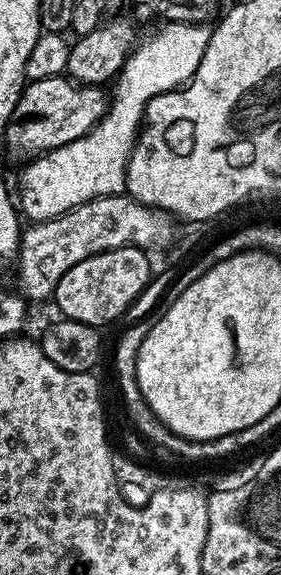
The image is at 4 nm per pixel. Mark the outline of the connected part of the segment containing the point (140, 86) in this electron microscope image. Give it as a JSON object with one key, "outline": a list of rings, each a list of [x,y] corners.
{"outline":[[[165,22],[165,25],[158,30],[154,36],[149,36],[146,38],[145,42],[140,42],[130,51],[128,59],[125,60],[123,67],[118,72],[113,86],[115,86],[113,92],[111,90],[111,97],[106,107],[106,112],[102,116],[99,123],[97,123],[91,132],[84,135],[83,138],[76,139],[75,142],[67,143],[65,146],[57,147],[53,151],[44,152],[38,157],[34,157],[27,165],[19,180],[19,194],[17,193],[17,200],[19,203],[20,211],[22,215],[28,217],[28,221],[37,223],[39,221],[50,220],[53,217],[59,217],[63,213],[67,213],[73,208],[77,208],[80,205],[85,204],[87,201],[93,200],[95,197],[101,196],[113,196],[122,195],[125,192],[125,182],[126,182],[126,166],[129,164],[130,154],[133,152],[133,148],[137,141],[137,133],[140,131],[140,126],[144,121],[145,108],[149,104],[153,96],[158,96],[164,92],[169,92],[173,88],[179,88],[189,83],[192,80],[195,70],[199,66],[199,62],[203,62],[203,54],[209,48],[209,37],[211,35],[210,29],[201,22]]]}

